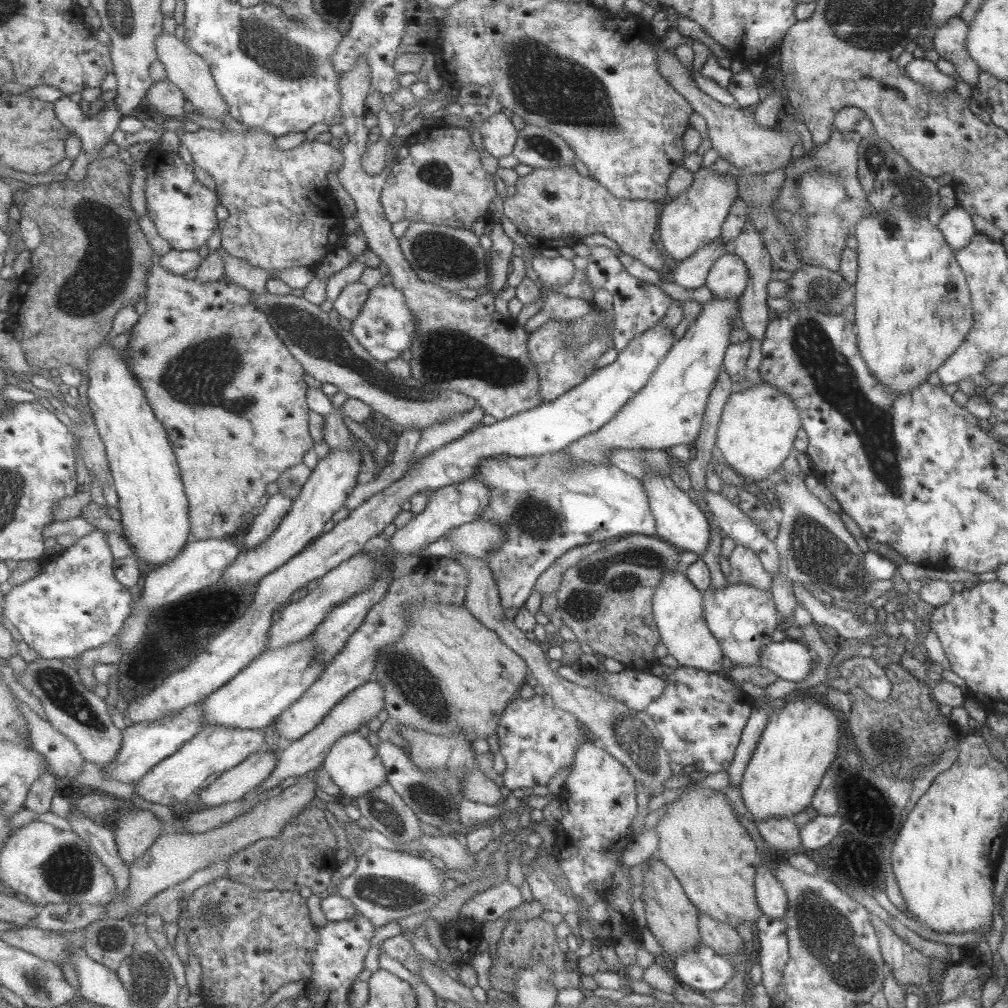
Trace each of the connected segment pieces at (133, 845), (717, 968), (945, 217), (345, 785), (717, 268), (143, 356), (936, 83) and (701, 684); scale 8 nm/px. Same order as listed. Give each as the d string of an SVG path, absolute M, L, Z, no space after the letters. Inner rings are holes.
M130 807L126 810L120 811L121 817L116 825L116 842L120 850L120 856L130 864L145 856L145 852L150 850L154 843L165 834L165 826L159 816L155 812L148 809L139 809L137 807Z
M703 944L693 952L682 952L675 957L673 970L677 983L701 993L723 988L735 974L730 962Z
M955 204L940 217L936 224L945 242L955 251L967 246L976 233L971 217L963 207Z
M357 731L346 734L339 742L336 742L324 764L324 768L331 773L343 794L353 799L357 799L388 782L388 768L384 765L378 748Z
M723 253L709 268L705 286L719 298L737 300L748 279L748 270L738 256Z
M154 257L148 280L148 293L146 294L146 311L141 315L141 320L129 332L131 334L129 344L123 356L125 363L129 363L129 369L141 382L145 395L149 398L153 410L156 411L157 419L164 423L169 432L173 450L176 451L180 463L182 477L188 500L190 503L190 515L192 518L192 539L209 540L211 538L228 538L234 536L241 528L246 514L257 509L258 505L264 504L267 497L267 486L271 482L277 482L278 478L288 468L297 466L303 462L305 452L313 450L315 440L309 432L309 388L305 382L307 372L297 361L296 356L289 351L284 339L276 332L268 314L264 313L253 300L253 293L244 286L237 284L232 278L225 275L222 279L213 282L201 282L199 279L185 278L173 271L167 270L160 265L160 257Z
M913 58L904 67L906 76L913 82L918 82L924 92L930 94L942 94L946 90L955 88L956 80L953 77L942 74L935 63L922 58Z
M675 666L675 671L668 675L663 692L654 698L645 712L653 719L661 746L666 750L671 762L682 766L691 764L695 770L706 773L725 771L731 764L740 734L752 711L753 699L742 686L726 678L725 675L705 672L687 666Z

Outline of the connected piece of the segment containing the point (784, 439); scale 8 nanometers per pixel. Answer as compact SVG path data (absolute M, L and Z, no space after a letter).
M759 382L757 386L751 386L747 390L735 390L727 398L722 409L716 431L715 452L723 457L723 460L735 473L762 485L765 478L771 476L772 472L793 449L795 434L801 428L797 411L797 408L793 406L793 402L785 394L781 394L775 386L771 386L767 382Z

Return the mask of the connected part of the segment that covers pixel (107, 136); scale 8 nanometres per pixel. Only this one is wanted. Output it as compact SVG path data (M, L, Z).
M67 95L54 103L59 120L82 140L83 150L90 162L97 160L101 148L111 142L113 132L119 128L124 117L116 102L105 102L101 110L91 117L83 114L83 104L74 102Z

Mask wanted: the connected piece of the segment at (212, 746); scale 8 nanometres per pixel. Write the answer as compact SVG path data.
M223 725L203 726L187 745L150 770L137 784L136 793L149 802L174 806L199 792L203 780L207 780L213 772L224 773L235 768L263 748L266 748L265 730L243 730Z

